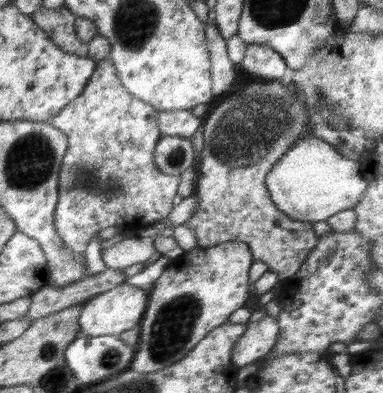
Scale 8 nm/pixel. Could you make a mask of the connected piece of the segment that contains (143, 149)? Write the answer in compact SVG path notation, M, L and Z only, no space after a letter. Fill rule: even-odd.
M110 59L100 61L92 72L91 78L84 86L83 92L76 97L75 100L69 101L54 117L51 117L50 124L56 129L63 131L68 138L68 149L62 158L62 163L58 174L58 201L56 204L54 221L56 233L61 237L63 244L67 247L67 251L71 253L85 253L87 245L95 237L96 233L102 232L102 229L112 227L115 225L119 227L121 231L133 230L134 232L141 229L146 229L150 225L156 225L160 223L165 217L168 217L168 213L172 211L175 205L173 199L177 194L177 187L180 181L179 175L166 175L162 173L154 163L154 148L158 141L162 139L162 134L156 125L158 109L154 109L151 105L144 103L141 99L134 97L131 93L128 93L122 85L120 76L116 71L114 65Z

